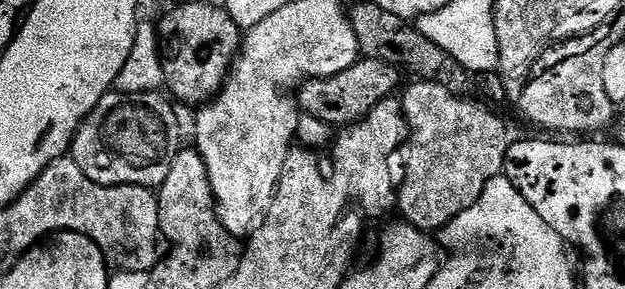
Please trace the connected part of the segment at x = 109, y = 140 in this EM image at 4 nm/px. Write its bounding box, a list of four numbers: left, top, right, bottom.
[72,93,184,190]

